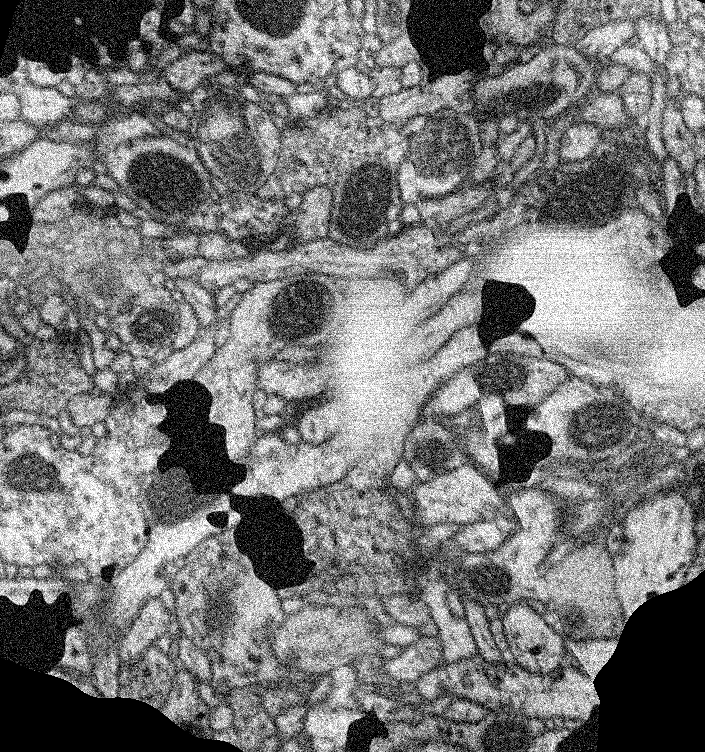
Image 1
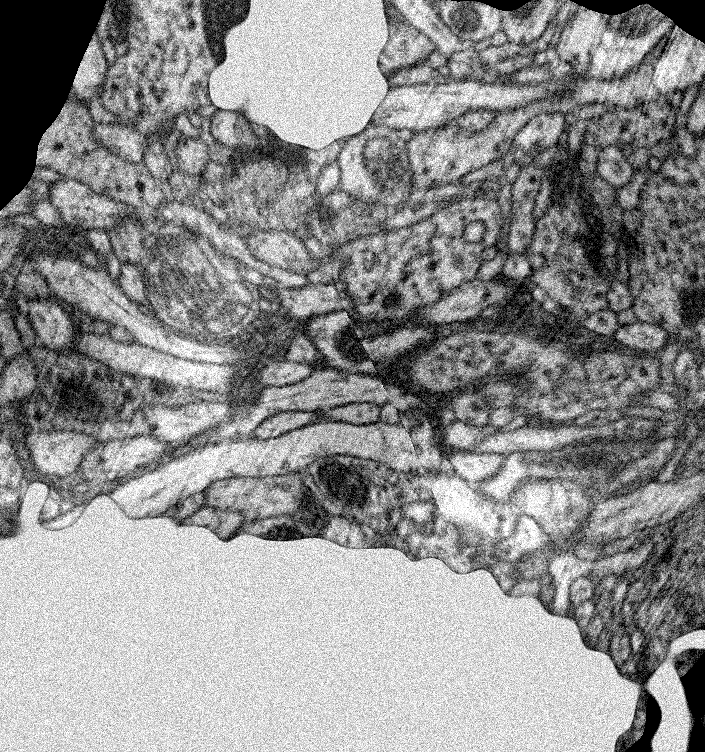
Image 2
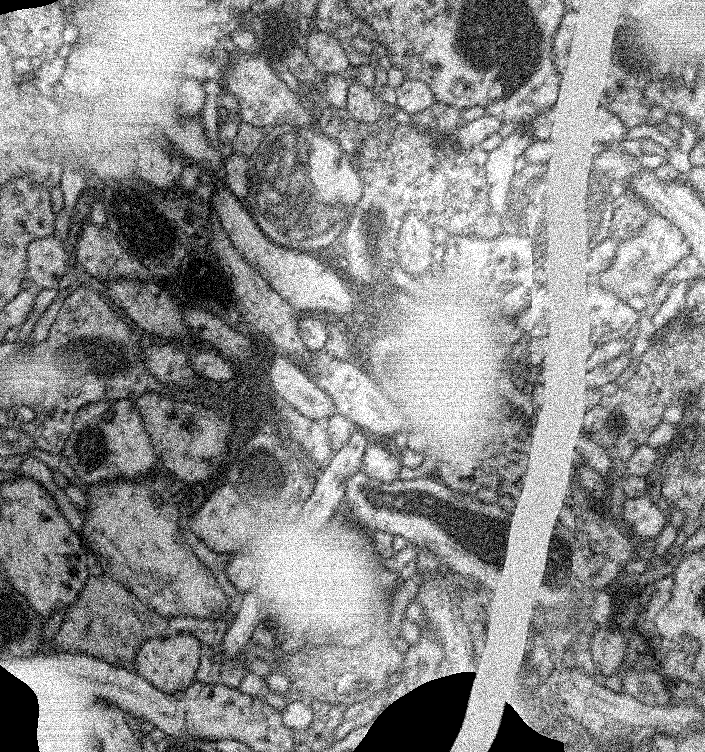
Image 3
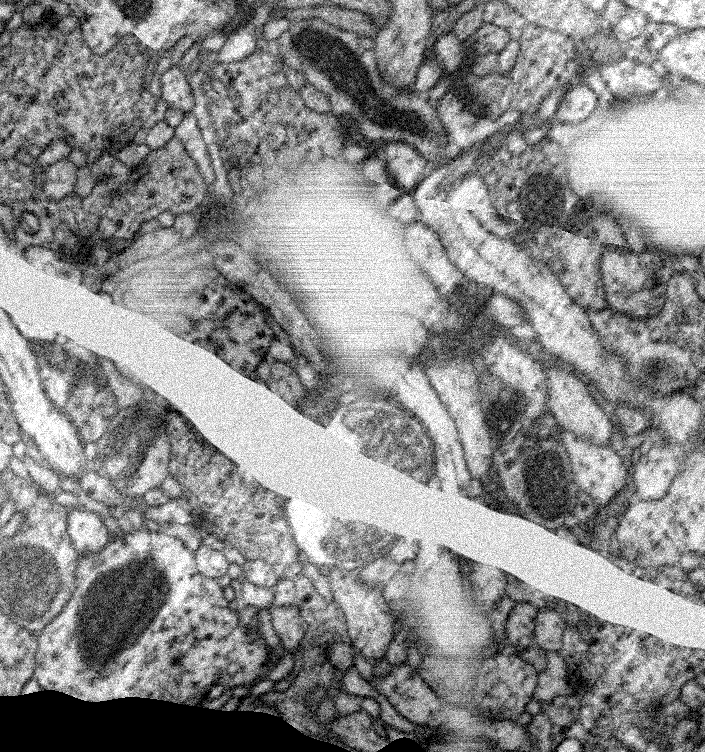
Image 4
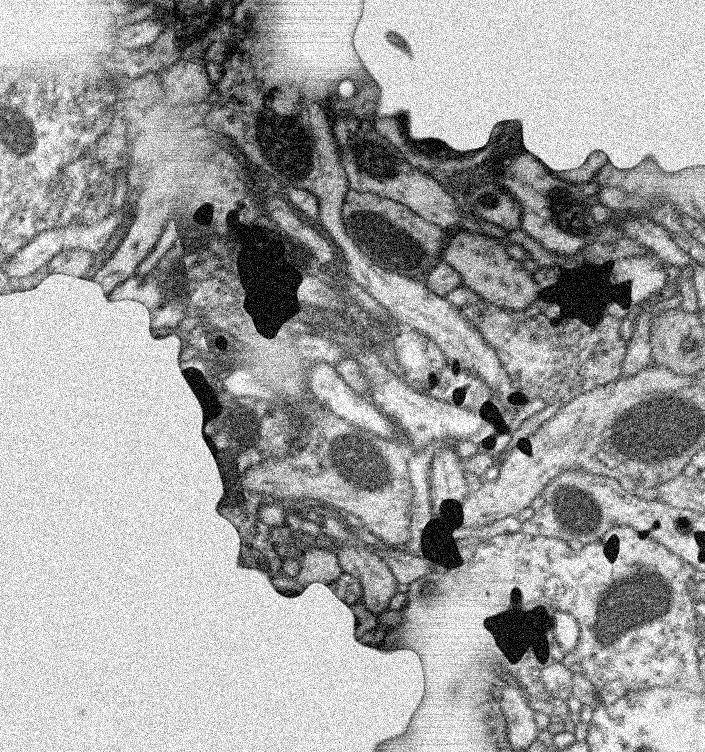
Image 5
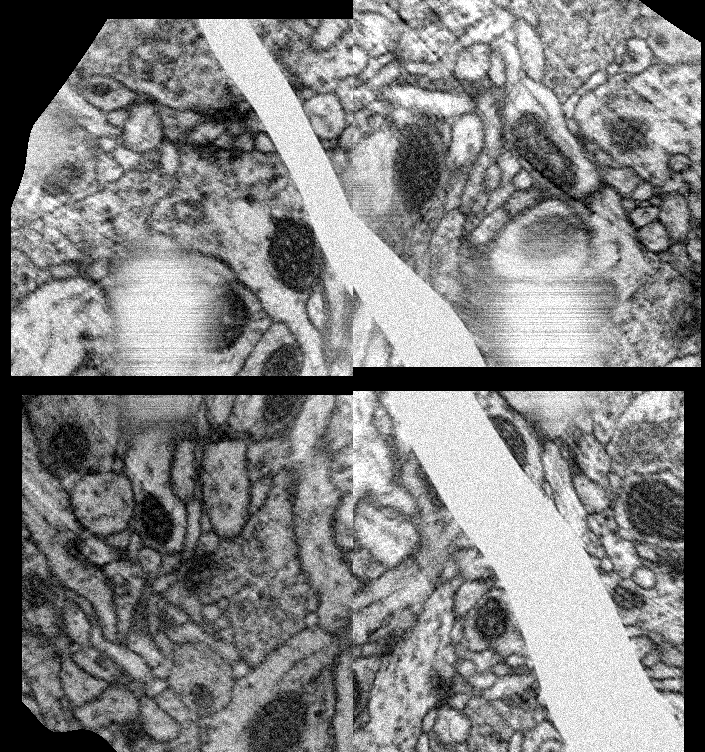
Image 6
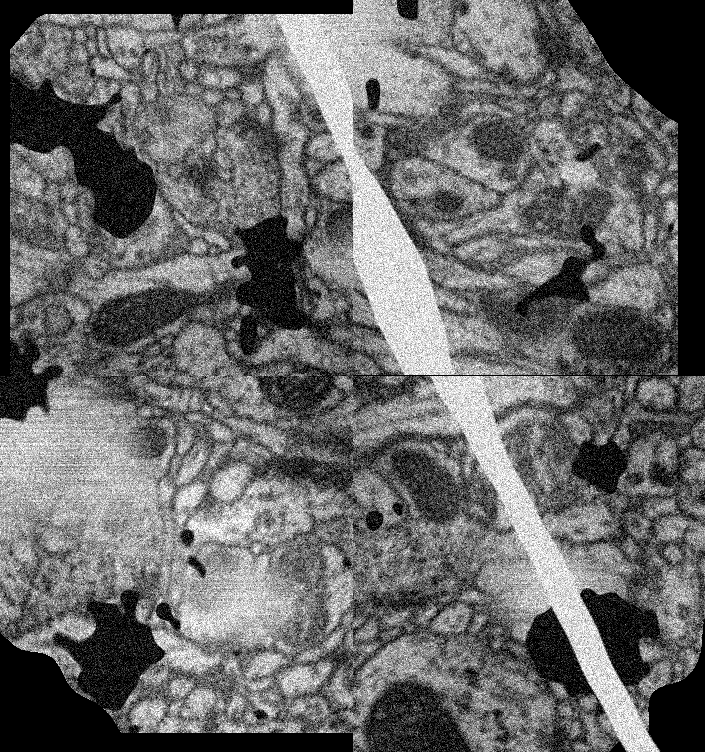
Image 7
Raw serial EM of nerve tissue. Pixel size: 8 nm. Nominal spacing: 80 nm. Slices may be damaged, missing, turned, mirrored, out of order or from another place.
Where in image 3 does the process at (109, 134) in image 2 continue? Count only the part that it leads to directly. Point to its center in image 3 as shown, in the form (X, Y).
(328, 55)

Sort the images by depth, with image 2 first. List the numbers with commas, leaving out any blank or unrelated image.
2, 4, 3, 7, 1, 6, 5

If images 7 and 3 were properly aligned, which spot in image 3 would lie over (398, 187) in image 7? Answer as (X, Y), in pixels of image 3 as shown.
(223, 458)

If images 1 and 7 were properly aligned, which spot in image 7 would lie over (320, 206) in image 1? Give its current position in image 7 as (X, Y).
(377, 501)

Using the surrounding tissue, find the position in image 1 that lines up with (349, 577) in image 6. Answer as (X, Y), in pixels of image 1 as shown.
(289, 454)

